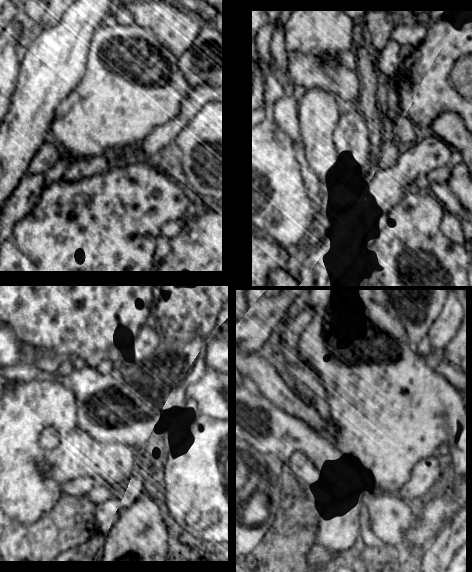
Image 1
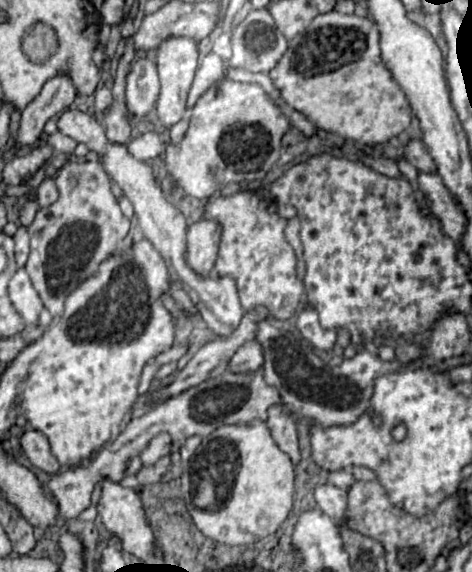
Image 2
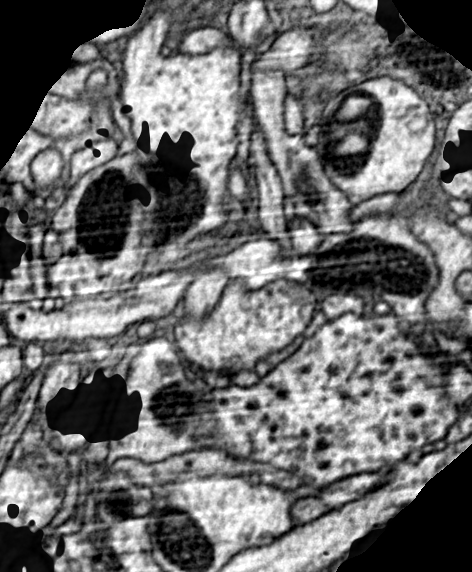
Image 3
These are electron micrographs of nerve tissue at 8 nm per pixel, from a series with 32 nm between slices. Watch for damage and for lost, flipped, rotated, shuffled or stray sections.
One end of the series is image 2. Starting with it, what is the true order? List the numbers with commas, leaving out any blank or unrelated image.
2, 1, 3

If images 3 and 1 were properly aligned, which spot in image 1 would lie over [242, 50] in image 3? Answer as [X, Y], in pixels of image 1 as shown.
[381, 494]

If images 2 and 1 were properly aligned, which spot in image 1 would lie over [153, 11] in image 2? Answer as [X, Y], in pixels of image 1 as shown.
[346, 61]

